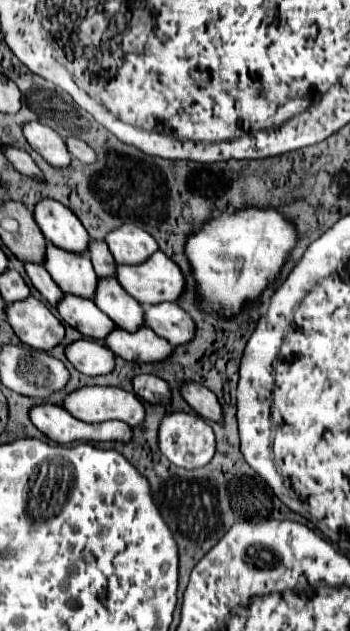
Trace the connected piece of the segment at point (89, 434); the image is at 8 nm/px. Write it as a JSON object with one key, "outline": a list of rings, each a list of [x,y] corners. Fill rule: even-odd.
{"outline":[[[40,404],[30,410],[34,426],[56,444],[70,442],[122,442],[132,440],[132,426],[126,422],[110,420],[100,424],[88,424],[74,418],[64,406],[58,404]]]}

